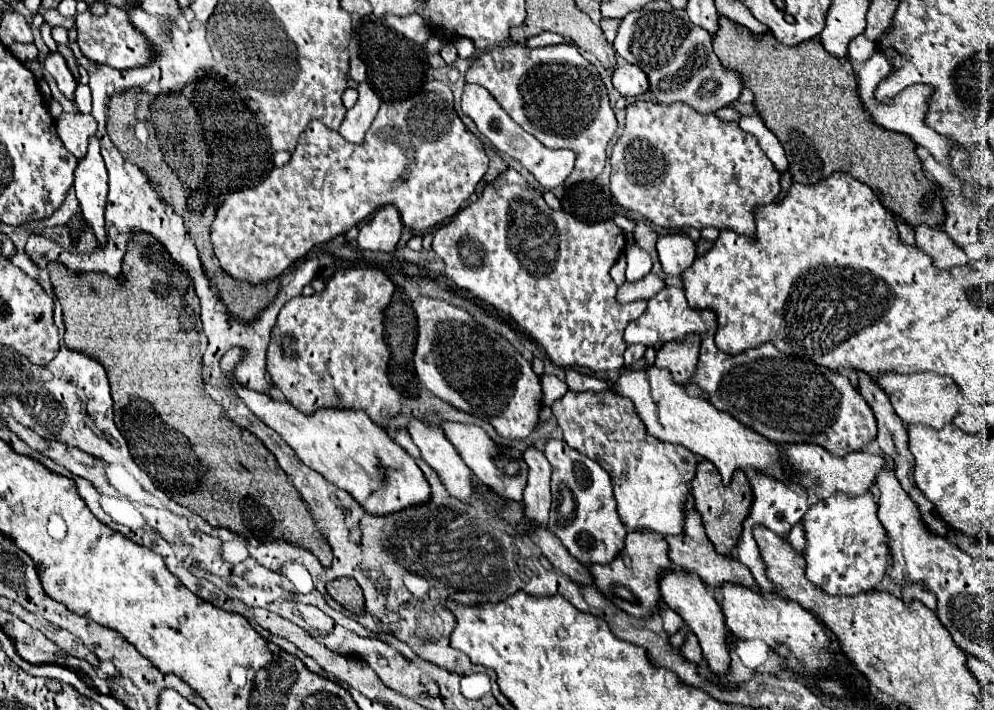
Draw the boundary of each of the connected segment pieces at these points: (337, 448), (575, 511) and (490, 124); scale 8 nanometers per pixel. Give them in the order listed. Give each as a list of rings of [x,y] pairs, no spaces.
[[[234,385],[234,389],[248,409],[296,451],[306,467],[318,471],[328,483],[348,491],[364,511],[384,517],[430,501],[430,485],[420,467],[364,411],[318,409],[312,415],[304,415],[290,403],[278,403],[264,397],[264,393],[252,393],[240,385]]]
[[[550,439],[544,455],[552,465],[552,509],[548,529],[582,565],[590,567],[594,563],[610,563],[622,551],[624,537],[628,533],[616,511],[610,475],[596,465],[596,461],[570,449],[564,441]]]
[[[466,85],[464,87],[464,95],[462,95],[462,111],[476,123],[478,131],[504,155],[516,159],[522,163],[522,167],[526,167],[534,179],[546,187],[558,187],[562,185],[564,177],[568,177],[568,173],[572,173],[572,161],[576,159],[576,155],[572,151],[564,151],[564,149],[548,149],[544,145],[538,145],[536,137],[532,137],[530,133],[526,133],[522,127],[518,127],[508,113],[496,103],[496,99],[480,85]]]

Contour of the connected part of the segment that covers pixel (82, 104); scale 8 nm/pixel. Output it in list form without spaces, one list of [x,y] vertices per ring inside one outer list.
[[[78,85],[78,89],[76,89],[76,107],[82,113],[92,111],[92,97],[90,97],[90,87],[88,85]]]

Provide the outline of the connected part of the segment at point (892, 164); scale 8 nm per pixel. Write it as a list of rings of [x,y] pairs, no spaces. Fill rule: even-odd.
[[[720,17],[720,29],[714,37],[714,53],[718,55],[722,67],[728,71],[736,71],[744,87],[748,87],[754,93],[754,107],[758,115],[786,149],[786,159],[790,163],[788,171],[794,183],[814,185],[830,177],[832,173],[842,171],[852,175],[860,183],[872,187],[872,191],[878,195],[882,205],[910,227],[918,227],[918,225],[938,227],[944,223],[946,213],[942,205],[944,199],[942,187],[924,175],[922,163],[916,155],[916,145],[906,135],[882,129],[866,115],[858,97],[858,89],[856,89],[858,83],[850,59],[830,57],[830,53],[822,49],[822,43],[818,39],[804,41],[798,47],[788,47],[776,41],[772,33],[752,35],[746,27],[736,25],[726,17]]]

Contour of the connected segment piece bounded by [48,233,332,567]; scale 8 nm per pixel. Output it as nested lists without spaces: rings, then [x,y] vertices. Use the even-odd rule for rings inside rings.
[[[146,233],[134,235],[124,257],[126,283],[116,285],[106,273],[68,273],[62,265],[48,263],[50,283],[64,313],[68,349],[84,353],[100,361],[106,369],[112,399],[114,421],[118,431],[128,441],[130,453],[140,469],[148,473],[156,487],[160,487],[178,505],[200,515],[212,527],[224,527],[240,537],[254,537],[258,541],[286,539],[298,547],[308,549],[324,567],[332,565],[332,549],[318,533],[310,511],[300,499],[288,475],[280,469],[276,457],[258,439],[258,449],[248,445],[248,431],[236,427],[220,405],[216,405],[204,391],[202,355],[206,351],[206,337],[200,331],[200,303],[190,283],[190,277],[176,261],[152,241]]]

